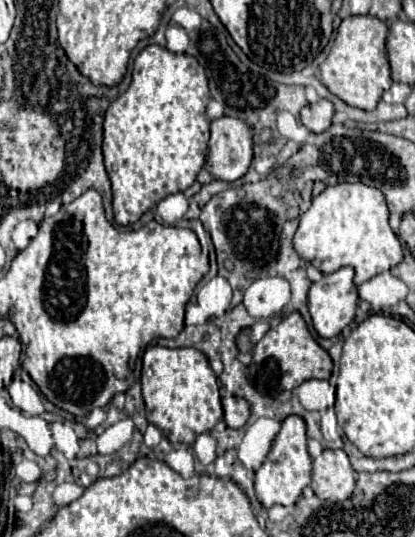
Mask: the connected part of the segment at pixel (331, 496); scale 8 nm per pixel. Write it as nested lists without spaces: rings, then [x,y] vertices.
[[[326,449],[312,463],[312,491],[324,501],[344,501],[354,491],[354,475],[342,449]]]

